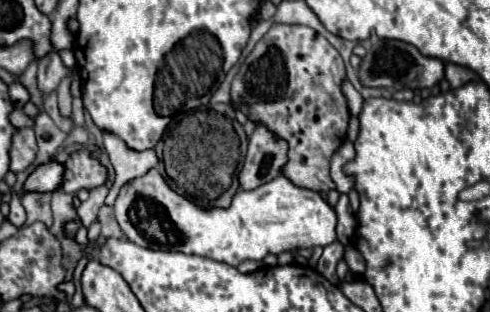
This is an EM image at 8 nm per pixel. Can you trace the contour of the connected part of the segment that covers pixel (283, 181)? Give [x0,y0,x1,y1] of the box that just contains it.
[114,169,338,267]

